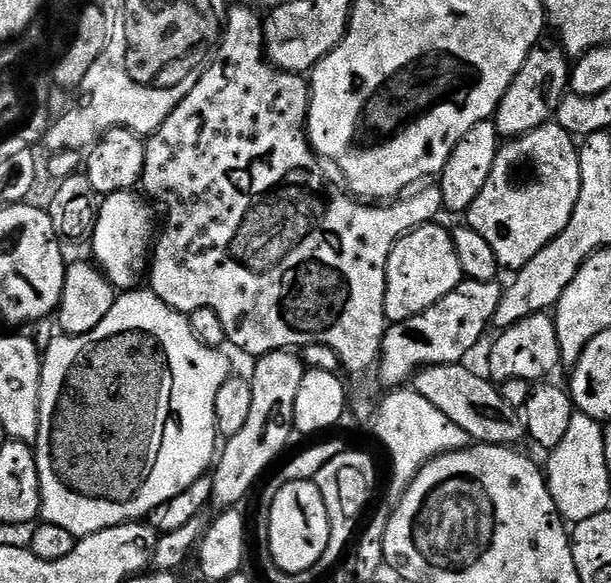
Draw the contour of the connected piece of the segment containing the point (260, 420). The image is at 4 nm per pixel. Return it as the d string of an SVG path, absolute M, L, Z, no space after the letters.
M296 351L269 352L256 357L251 375L251 415L247 426L239 434L228 437L229 444L220 449L219 459L212 469L214 505L229 510L253 488L253 483L269 468L269 463L289 444L289 435L294 435L293 415L295 398L299 394L299 385L303 383L303 374L307 371L305 361Z

